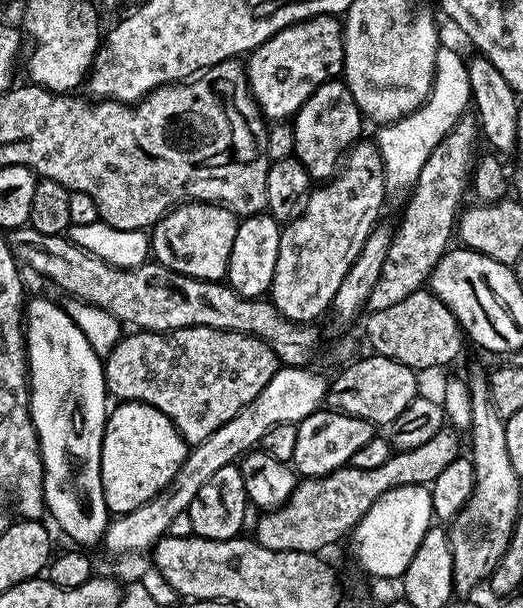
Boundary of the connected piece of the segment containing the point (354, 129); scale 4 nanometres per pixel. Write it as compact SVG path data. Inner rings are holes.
M334 79L315 87L307 103L299 107L296 117L291 121L295 131L293 151L297 161L303 163L314 182L324 183L336 174L349 148L357 144L362 136L361 121L363 122L361 108L357 106L351 91L341 79Z

